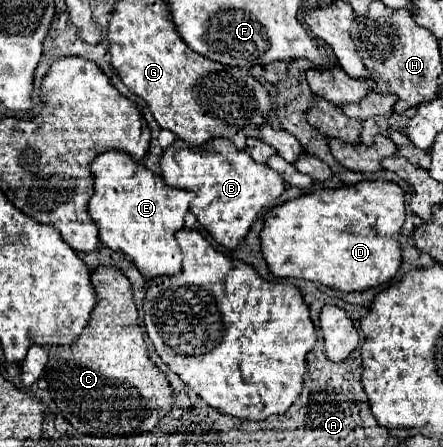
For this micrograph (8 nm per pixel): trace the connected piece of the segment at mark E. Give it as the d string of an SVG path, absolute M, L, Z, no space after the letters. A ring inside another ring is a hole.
M105 151L91 161L89 171L93 175L93 197L89 199L89 215L99 227L99 239L111 247L113 251L121 251L127 261L131 261L145 279L153 279L157 275L175 275L181 269L181 249L175 241L175 231L183 227L185 213L189 211L189 203L195 199L193 191L177 189L165 185L165 181L149 171L143 163L135 161L131 155L121 151Z

